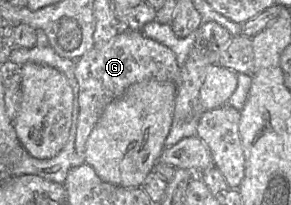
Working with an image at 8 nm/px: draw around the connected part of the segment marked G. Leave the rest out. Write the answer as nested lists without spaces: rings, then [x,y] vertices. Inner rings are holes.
[[[121,29],[104,47],[92,48],[75,62],[75,78],[79,85],[79,113],[75,135],[75,151],[84,159],[89,135],[99,121],[104,108],[120,97],[132,84],[157,79],[177,84],[180,67],[175,54],[165,45],[150,39],[140,31]]]

